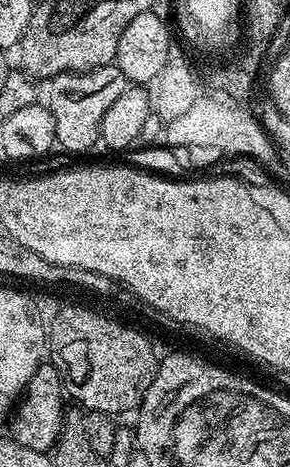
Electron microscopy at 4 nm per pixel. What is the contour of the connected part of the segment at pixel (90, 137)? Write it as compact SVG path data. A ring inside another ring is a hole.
M117 66L98 67L92 71L72 71L66 75L54 75L46 84L45 106L51 111L56 125L55 142L59 147L79 155L99 143L101 121L113 106L113 101L121 97L128 87L125 73Z

